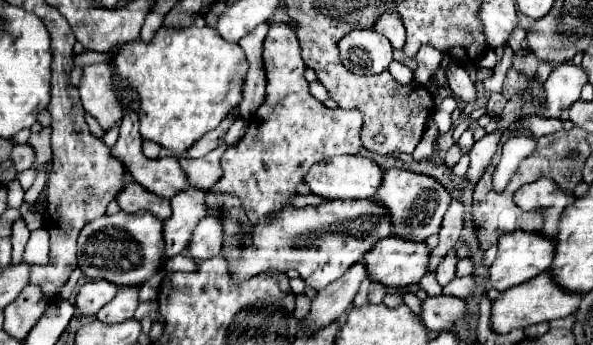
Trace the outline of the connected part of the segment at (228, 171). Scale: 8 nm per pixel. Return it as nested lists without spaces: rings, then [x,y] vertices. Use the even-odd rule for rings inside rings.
[[[271,23],[269,33],[263,41],[263,65],[267,73],[267,99],[257,109],[255,119],[259,123],[249,123],[243,139],[231,147],[221,157],[221,179],[209,189],[217,195],[235,195],[249,219],[249,227],[239,223],[241,233],[253,233],[257,223],[261,219],[273,219],[275,213],[279,213],[283,207],[291,205],[291,199],[297,197],[297,185],[303,183],[309,169],[335,155],[351,155],[359,153],[363,149],[363,143],[359,139],[359,131],[363,125],[363,117],[357,111],[331,111],[327,109],[319,99],[315,99],[309,91],[309,81],[305,79],[305,63],[301,57],[301,45],[295,33],[293,23]]]

